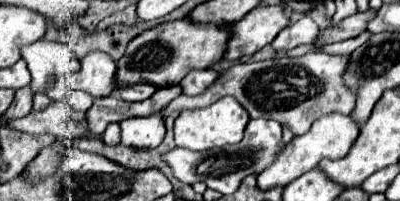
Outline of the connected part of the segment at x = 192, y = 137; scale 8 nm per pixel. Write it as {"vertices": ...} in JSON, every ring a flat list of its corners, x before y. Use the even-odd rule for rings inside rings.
{"vertices":[[223,97,217,103,203,107,203,109,191,109,183,111,175,119,175,145,193,149,193,151,203,151,203,149,213,149,213,147,223,147,229,143,239,143,243,139,243,131,249,123,247,111,235,101,233,97]]}

